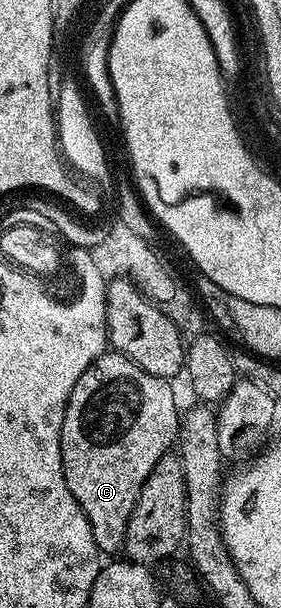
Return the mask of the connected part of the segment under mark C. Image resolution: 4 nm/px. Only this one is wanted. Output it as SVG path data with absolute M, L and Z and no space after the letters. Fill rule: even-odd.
M112 353L97 359L93 366L84 370L74 389L70 389L60 438L62 469L66 473L66 485L70 485L74 501L78 501L82 513L86 513L90 533L94 533L94 541L105 556L115 556L112 555L115 551L123 552L124 540L128 538L128 522L144 482L150 477L154 465L158 465L160 458L169 454L177 442L182 411L176 408L172 386L169 380L146 373L125 355ZM92 383L109 383L108 391L112 395L92 395Z

